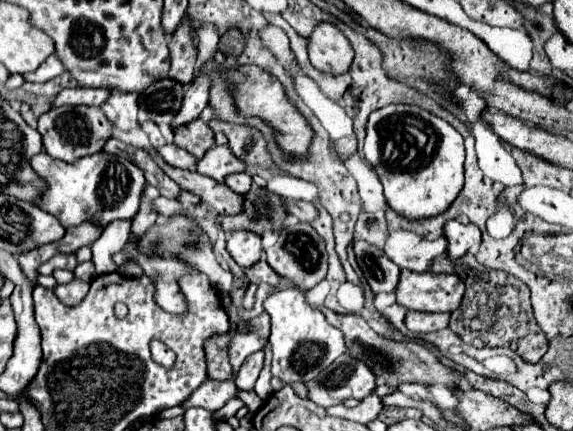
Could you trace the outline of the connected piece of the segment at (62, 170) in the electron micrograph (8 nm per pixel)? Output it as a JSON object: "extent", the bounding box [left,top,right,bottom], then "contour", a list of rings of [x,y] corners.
{"extent":[32,151,146,229],"contour":[[[42,151],[32,157],[32,169],[46,183],[46,189],[36,199],[36,205],[54,215],[62,227],[76,227],[84,221],[92,221],[104,229],[114,219],[132,219],[136,209],[140,209],[140,199],[146,187],[144,173],[132,161],[122,165],[122,161],[110,159],[104,151],[92,157],[82,157],[72,165],[56,161]]]}

